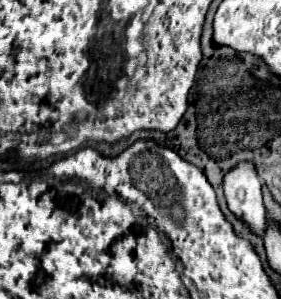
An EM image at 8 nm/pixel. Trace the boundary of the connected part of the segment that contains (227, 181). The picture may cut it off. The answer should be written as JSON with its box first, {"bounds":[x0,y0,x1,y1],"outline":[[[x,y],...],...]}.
{"bounds":[223,161,265,235],"outline":[[[241,161],[225,173],[223,189],[229,209],[251,225],[257,235],[265,231],[265,207],[261,197],[261,179],[253,161]]]}

